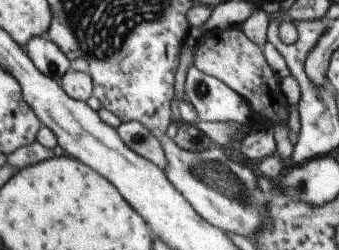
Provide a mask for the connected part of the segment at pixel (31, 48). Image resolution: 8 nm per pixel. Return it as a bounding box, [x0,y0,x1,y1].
[26,36,70,82]

